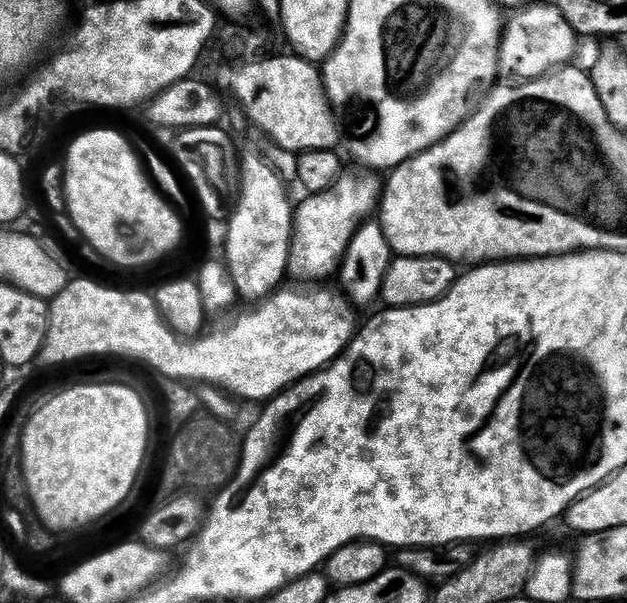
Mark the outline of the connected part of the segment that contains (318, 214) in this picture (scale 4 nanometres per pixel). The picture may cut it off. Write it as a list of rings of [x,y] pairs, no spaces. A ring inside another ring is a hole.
[[[364,172],[356,178],[342,173],[325,191],[305,196],[293,215],[293,239],[289,245],[288,277],[301,282],[321,282],[338,273],[347,248],[357,234],[358,227],[378,209],[383,182],[376,173]]]

